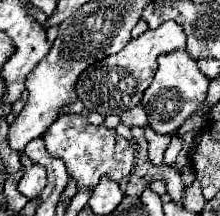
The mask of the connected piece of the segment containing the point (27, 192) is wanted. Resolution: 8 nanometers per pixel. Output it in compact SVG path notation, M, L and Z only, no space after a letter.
M24 153L20 155L20 161L22 161L24 175L22 175L22 179L18 181L18 191L20 191L24 197L28 197L28 199L38 197L38 195L42 193L44 185L46 185L46 171L44 171L44 167L32 163L32 161L28 159L28 155L24 155Z

